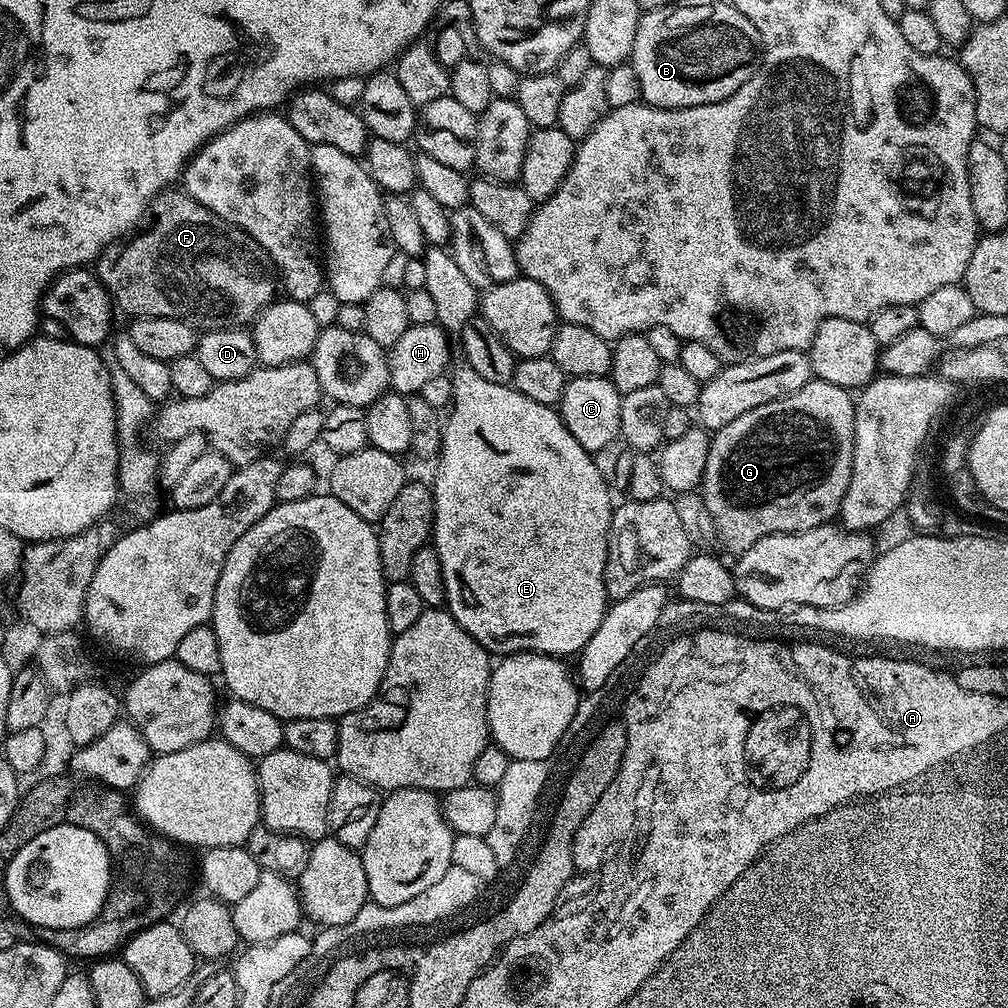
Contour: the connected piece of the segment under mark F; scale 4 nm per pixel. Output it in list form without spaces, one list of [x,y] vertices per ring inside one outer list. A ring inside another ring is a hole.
[[[165,190],[156,195],[152,199],[150,205],[150,220],[152,216],[152,225],[145,230],[141,236],[133,235],[127,241],[128,245],[121,250],[116,256],[116,248],[109,246],[96,257],[94,261],[94,275],[109,296],[112,298],[113,305],[117,309],[120,308],[128,315],[128,318],[138,316],[153,316],[154,318],[174,318],[178,322],[186,322],[191,328],[197,330],[211,330],[214,328],[244,328],[251,325],[252,321],[259,316],[261,310],[267,308],[269,304],[277,299],[278,293],[278,276],[274,271],[274,265],[271,258],[262,250],[262,246],[256,240],[251,240],[241,228],[234,227],[233,224],[227,224],[222,218],[218,218],[218,214],[214,214],[210,210],[206,210],[206,206],[202,206],[194,198],[190,198],[187,192],[183,190]]]

